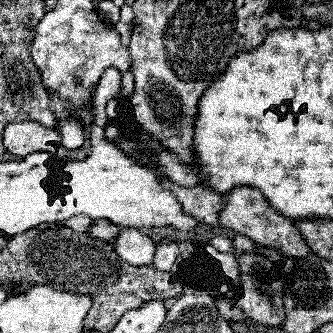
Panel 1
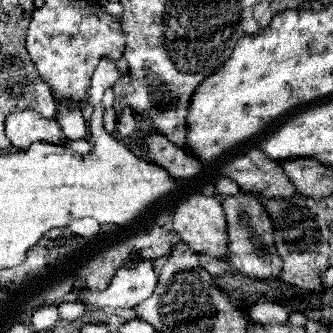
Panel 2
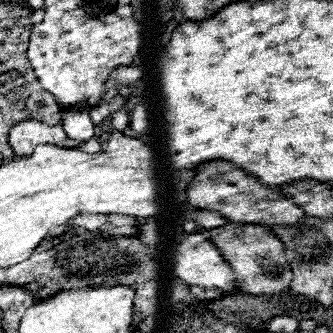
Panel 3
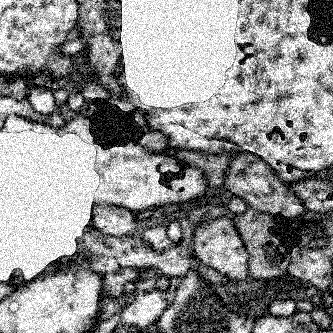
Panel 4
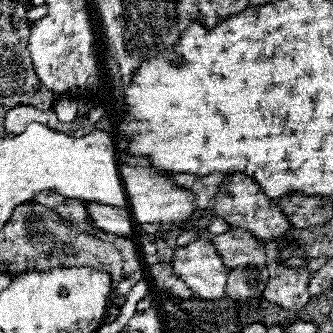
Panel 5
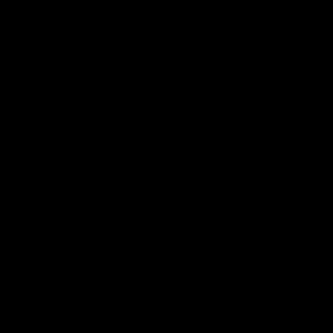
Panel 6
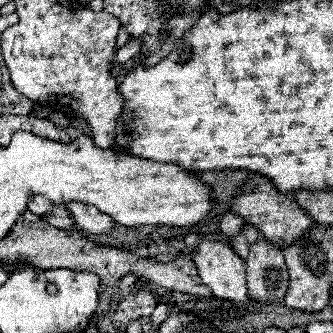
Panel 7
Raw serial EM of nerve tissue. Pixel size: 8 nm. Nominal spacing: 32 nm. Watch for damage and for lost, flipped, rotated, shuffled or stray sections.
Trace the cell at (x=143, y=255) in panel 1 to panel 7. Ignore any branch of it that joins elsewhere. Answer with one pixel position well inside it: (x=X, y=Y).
(x=89, y=217)

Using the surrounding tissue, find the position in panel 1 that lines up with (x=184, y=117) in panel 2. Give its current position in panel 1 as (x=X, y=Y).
(x=188, y=124)

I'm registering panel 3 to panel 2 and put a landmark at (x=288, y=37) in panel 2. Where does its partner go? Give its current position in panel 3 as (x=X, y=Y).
(x=241, y=28)

